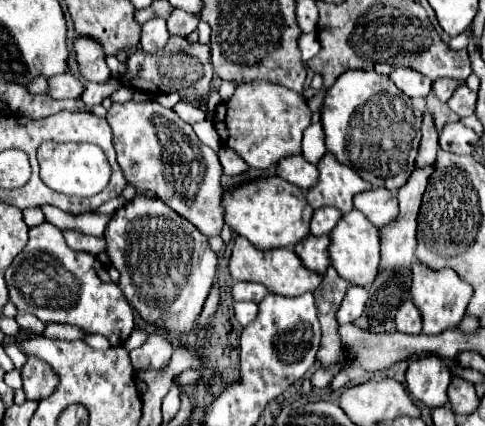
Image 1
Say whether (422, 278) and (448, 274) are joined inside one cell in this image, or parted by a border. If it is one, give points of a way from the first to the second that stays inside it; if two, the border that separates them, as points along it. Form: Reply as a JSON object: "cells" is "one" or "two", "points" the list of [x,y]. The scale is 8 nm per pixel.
{"cells":"one","points":[[435,283]]}

